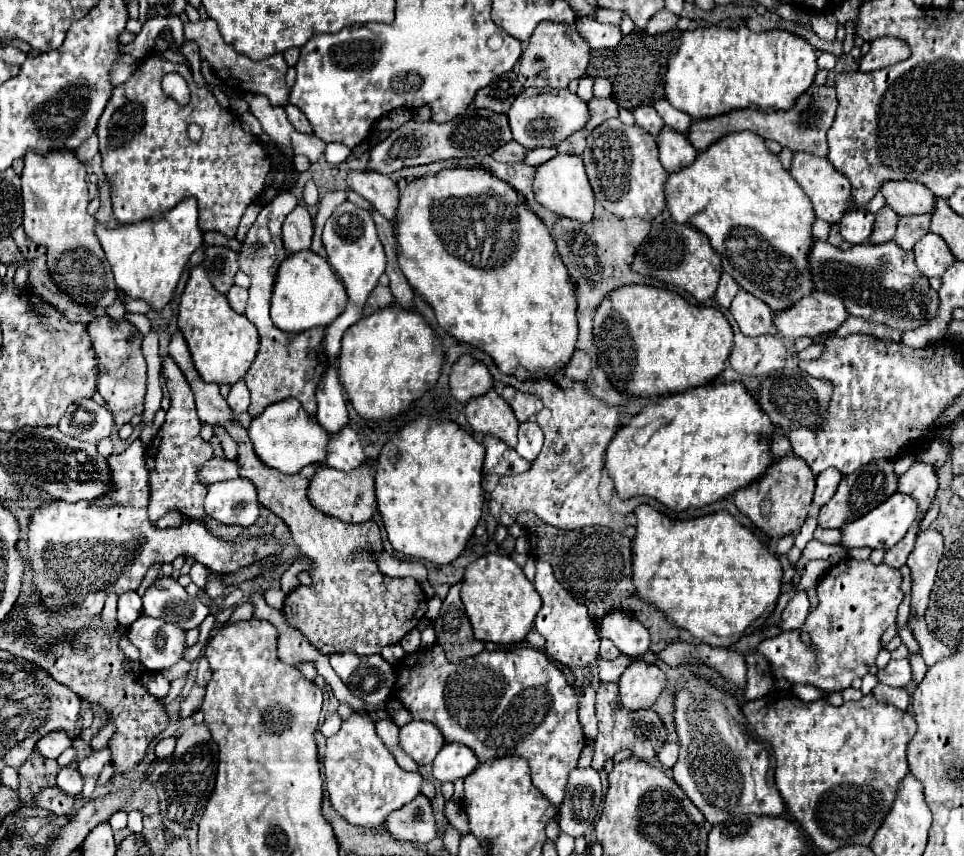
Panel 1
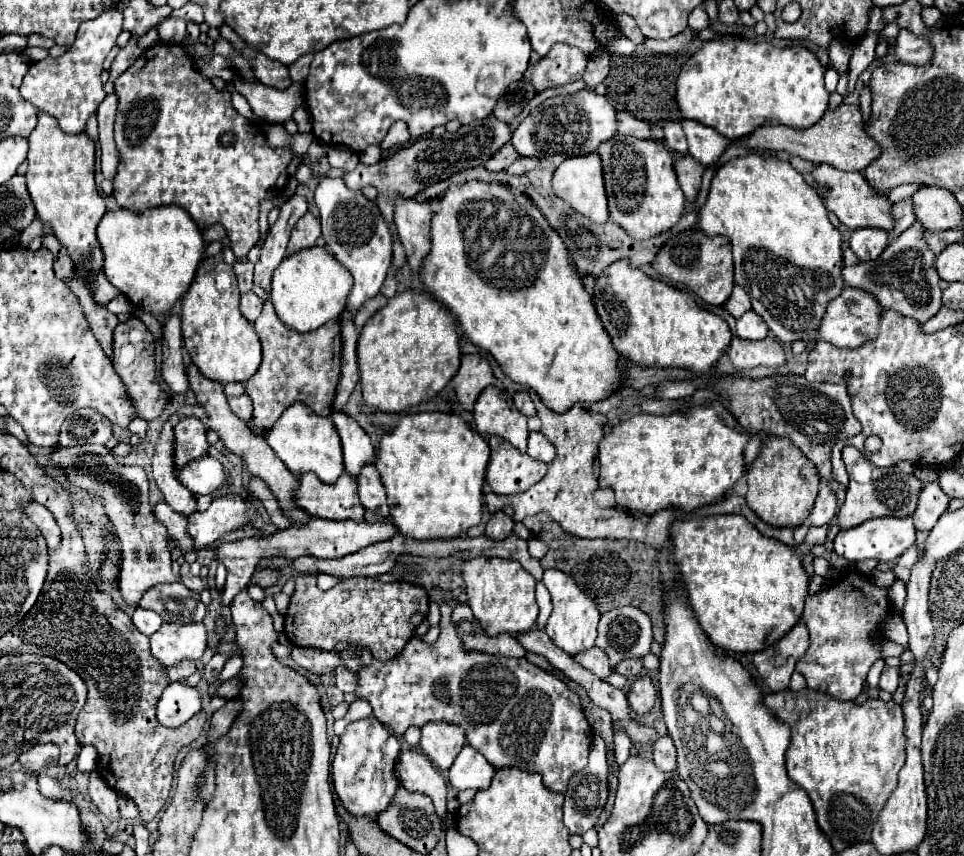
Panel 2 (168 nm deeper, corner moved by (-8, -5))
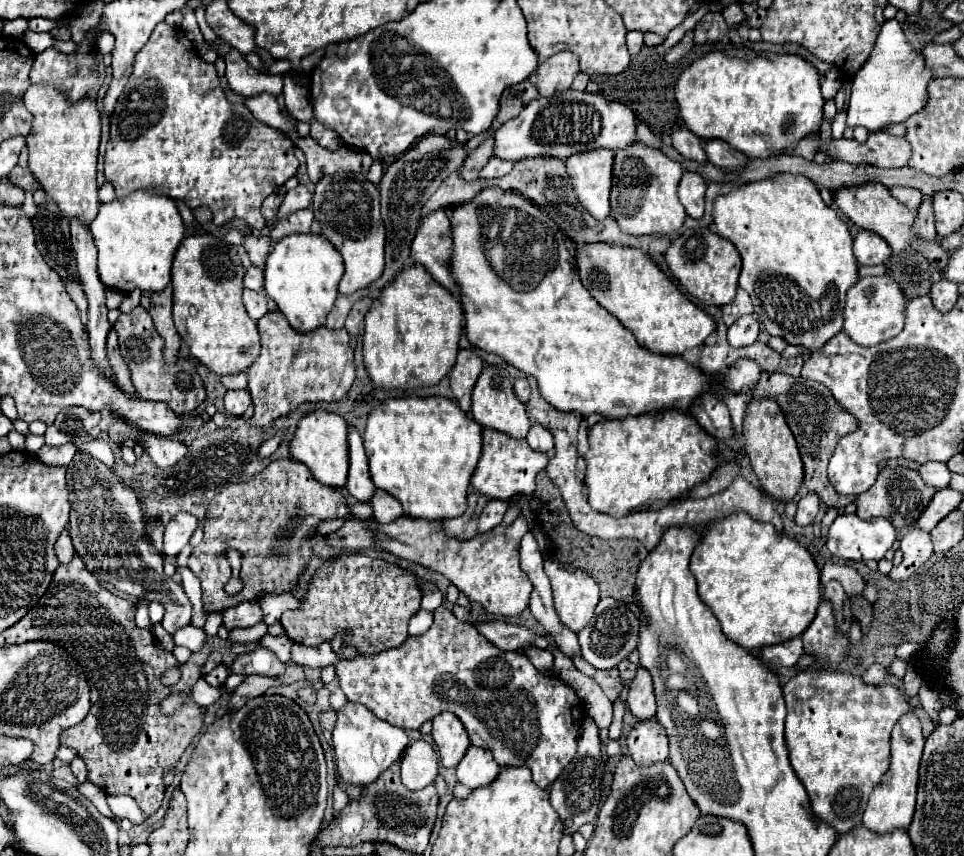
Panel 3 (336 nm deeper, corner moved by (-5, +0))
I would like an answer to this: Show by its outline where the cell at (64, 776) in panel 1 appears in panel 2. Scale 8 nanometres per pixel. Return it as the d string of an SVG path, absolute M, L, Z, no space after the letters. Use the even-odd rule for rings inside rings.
M97 771L89 775L89 797L95 803L95 807L109 819L109 821L119 821L119 805L117 805L117 793L107 787L107 783L99 777Z

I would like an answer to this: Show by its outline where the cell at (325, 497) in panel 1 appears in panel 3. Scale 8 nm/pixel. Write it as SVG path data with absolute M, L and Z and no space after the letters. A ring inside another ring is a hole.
M280 458L274 460L266 470L262 470L260 474L252 476L248 482L242 484L232 484L224 490L220 490L206 512L206 526L204 526L204 540L198 548L192 550L192 556L188 560L188 568L202 580L202 590L204 590L204 608L208 612L214 610L224 610L226 606L234 606L234 602L240 602L242 598L258 598L260 592L272 592L272 594L282 594L288 592L298 576L304 572L308 558L312 554L308 544L296 544L302 538L308 538L310 532L314 530L314 526L320 520L328 520L328 518L344 518L350 514L348 502L342 496L342 492L338 488L332 486L324 486L320 482L316 482L310 474L310 470L302 464L296 462L292 458ZM228 550L240 550L244 560L242 560L242 570L240 570L240 580L244 584L242 592L238 594L226 594L224 586L230 580L232 574L222 572L224 564L222 562L208 562L208 558L196 558L200 554L212 554L216 556L216 560L224 560Z

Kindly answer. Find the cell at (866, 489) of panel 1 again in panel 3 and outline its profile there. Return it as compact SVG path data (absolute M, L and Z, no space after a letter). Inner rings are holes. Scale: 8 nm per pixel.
M884 466L876 478L876 482L862 494L856 496L856 516L862 520L874 518L874 516L882 516L886 520L890 520L896 528L904 528L910 526L918 520L918 514L922 514L922 510L926 508L926 502L930 502L932 494L934 494L934 486L928 486L926 482L922 482L920 474L916 474L916 470L904 468L904 466Z

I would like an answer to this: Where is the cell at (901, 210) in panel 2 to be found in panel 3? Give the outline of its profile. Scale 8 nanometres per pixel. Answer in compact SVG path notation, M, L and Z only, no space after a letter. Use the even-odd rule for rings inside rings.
M894 186L894 188L890 188L890 194L892 194L898 202L902 202L908 210L918 210L918 206L920 206L920 202L922 202L922 198L924 198L918 190L914 190L914 188L904 188L904 186Z

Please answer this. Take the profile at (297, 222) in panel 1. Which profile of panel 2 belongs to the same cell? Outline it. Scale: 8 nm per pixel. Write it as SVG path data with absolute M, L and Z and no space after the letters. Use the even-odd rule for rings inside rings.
M307 213L299 219L299 223L293 227L291 231L291 239L289 239L289 247L287 247L287 255L297 253L301 249L313 247L317 237L321 235L321 225L319 219L313 213Z

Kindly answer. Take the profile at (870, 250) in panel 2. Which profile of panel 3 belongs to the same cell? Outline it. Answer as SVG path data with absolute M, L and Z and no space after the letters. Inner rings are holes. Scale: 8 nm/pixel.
M860 230L854 238L854 256L860 264L882 264L892 254L892 248L874 232Z

